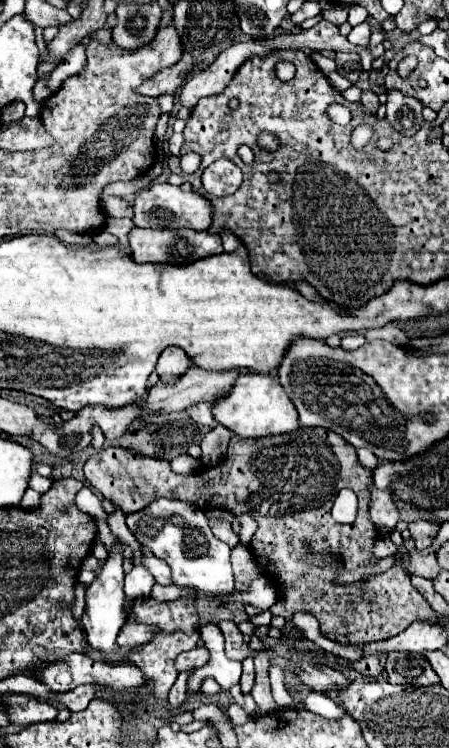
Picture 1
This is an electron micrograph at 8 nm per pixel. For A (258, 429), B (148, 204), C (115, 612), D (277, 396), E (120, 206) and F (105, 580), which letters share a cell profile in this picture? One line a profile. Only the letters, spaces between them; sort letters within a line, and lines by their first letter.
A D
B
C F
E

